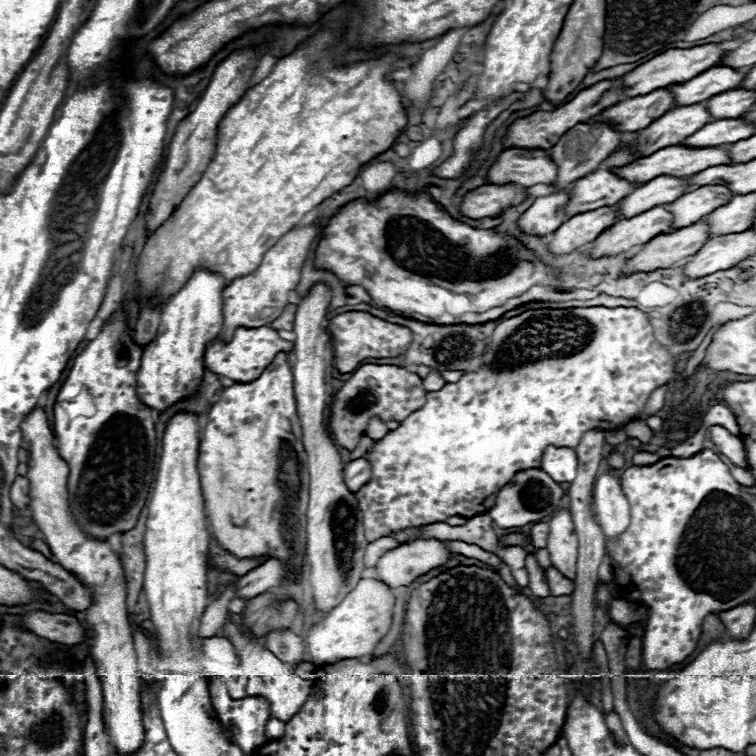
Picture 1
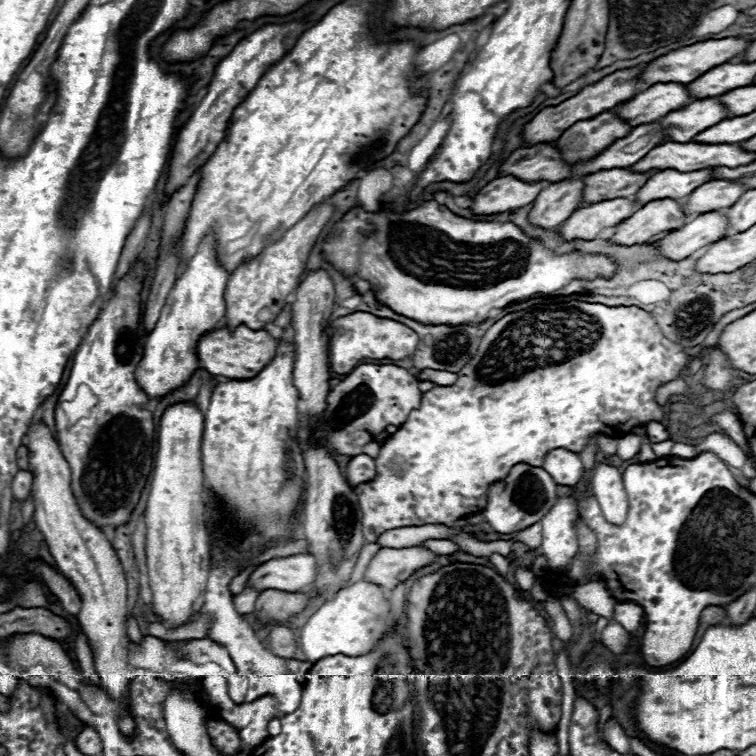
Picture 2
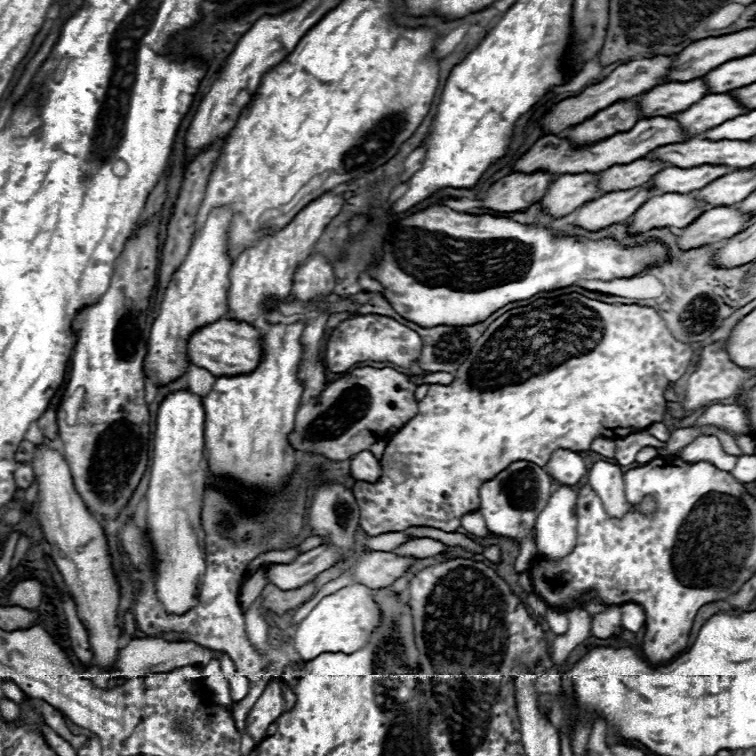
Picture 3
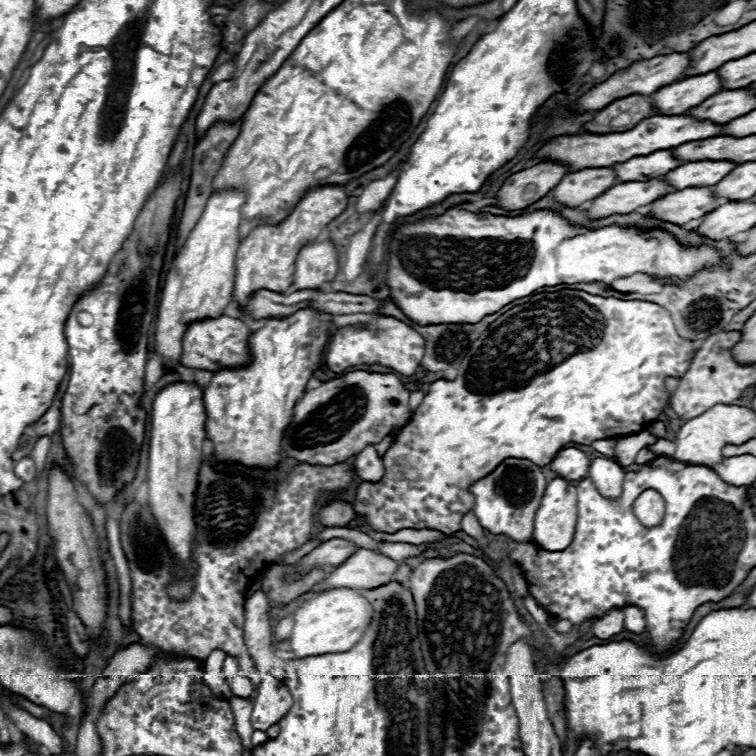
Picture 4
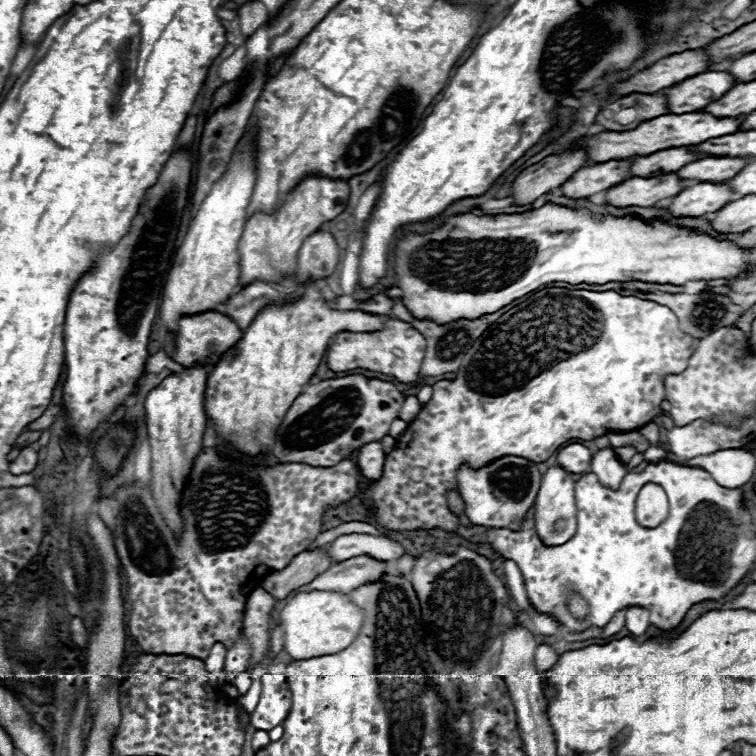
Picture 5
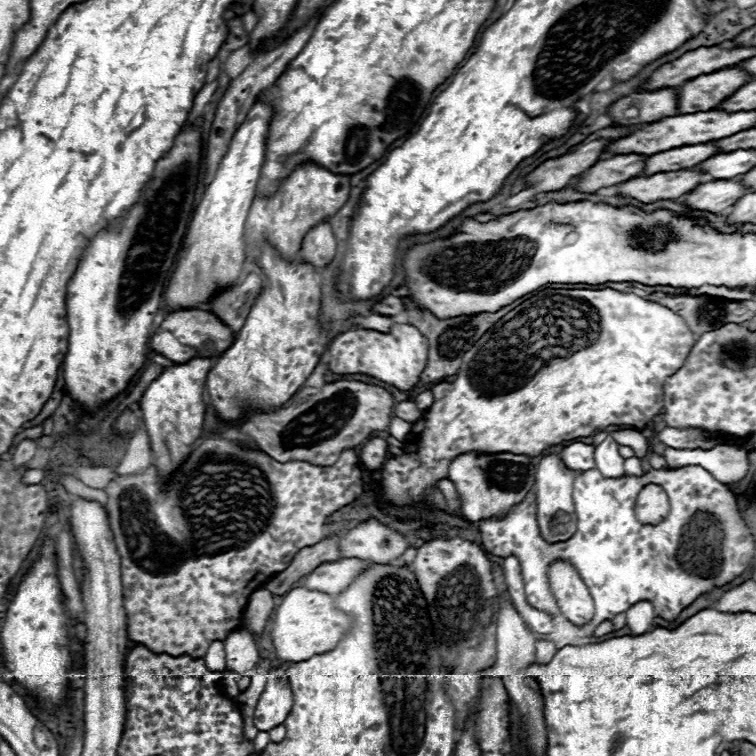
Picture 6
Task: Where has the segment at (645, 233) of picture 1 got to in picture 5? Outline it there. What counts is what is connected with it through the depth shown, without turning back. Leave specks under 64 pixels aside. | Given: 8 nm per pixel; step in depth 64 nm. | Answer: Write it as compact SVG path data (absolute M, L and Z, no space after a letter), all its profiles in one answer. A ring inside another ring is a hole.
M694 184L684 188L680 194L674 198L666 200L664 208L668 210L670 216L682 218L682 216L702 216L708 212L720 210L724 204L732 202L736 196L726 184Z

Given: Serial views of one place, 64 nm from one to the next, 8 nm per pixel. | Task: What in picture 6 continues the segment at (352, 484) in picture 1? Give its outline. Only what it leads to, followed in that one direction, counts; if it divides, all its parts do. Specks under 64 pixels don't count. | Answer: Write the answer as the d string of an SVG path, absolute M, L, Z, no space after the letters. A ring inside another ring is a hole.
M376 436L376 438L370 438L364 448L360 450L360 462L366 470L370 472L376 472L382 464L384 464L384 458L386 458L386 450L388 450L388 444L384 438Z

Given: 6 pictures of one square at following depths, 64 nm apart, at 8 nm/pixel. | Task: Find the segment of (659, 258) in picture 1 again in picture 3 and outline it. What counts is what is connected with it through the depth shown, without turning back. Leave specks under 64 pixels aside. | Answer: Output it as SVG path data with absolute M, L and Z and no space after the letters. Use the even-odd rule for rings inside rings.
M718 206L702 212L692 224L688 224L676 238L680 250L700 248L704 244L714 244L734 234L742 232L748 226L748 220L738 214L732 206Z

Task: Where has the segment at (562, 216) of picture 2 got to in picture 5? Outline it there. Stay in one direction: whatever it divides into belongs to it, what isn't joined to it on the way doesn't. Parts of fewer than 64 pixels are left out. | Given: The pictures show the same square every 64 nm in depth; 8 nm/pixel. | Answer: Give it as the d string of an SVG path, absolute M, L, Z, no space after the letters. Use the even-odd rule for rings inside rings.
M632 158L584 166L576 174L572 174L558 190L562 196L572 198L572 200L588 198L592 194L598 194L602 190L608 190L608 188L624 182L628 178L630 162L632 162Z

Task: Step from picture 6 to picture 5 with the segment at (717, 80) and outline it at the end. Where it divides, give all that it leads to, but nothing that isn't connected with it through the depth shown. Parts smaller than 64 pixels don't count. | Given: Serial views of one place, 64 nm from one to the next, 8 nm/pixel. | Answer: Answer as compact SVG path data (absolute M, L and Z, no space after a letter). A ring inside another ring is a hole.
M702 72L686 78L670 88L664 88L668 112L696 112L712 100L718 100L734 86L734 78L728 72Z

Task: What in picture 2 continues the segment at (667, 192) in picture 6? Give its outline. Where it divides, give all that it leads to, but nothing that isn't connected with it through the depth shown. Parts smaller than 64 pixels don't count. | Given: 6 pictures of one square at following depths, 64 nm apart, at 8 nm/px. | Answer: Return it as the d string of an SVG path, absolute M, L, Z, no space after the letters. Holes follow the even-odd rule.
M616 198L616 200L606 200L588 208L576 210L560 228L560 236L564 242L574 242L574 240L594 240L602 228L610 228L632 216L636 210L634 200L630 198Z

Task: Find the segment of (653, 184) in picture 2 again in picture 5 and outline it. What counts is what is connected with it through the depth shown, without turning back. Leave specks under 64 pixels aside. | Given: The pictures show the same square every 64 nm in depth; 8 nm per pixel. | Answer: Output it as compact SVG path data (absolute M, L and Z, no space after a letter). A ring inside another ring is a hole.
M720 156L720 158L700 158L696 162L686 164L684 168L680 168L676 174L682 180L696 180L696 182L724 182L732 176L736 176L736 172L740 172L746 164L750 164L754 158L728 158L728 156Z

